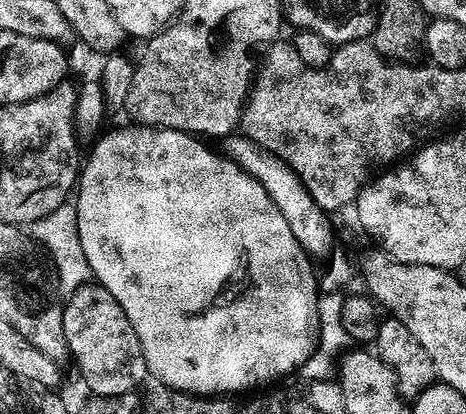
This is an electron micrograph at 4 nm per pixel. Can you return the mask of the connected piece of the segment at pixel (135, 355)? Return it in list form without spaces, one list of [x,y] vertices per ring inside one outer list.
[[[86,284],[70,295],[63,306],[63,331],[70,361],[75,361],[84,384],[94,397],[122,398],[124,394],[138,391],[138,386],[148,381],[149,371],[141,352],[141,340],[137,340],[129,316],[121,312],[121,304],[109,296],[104,286]]]

